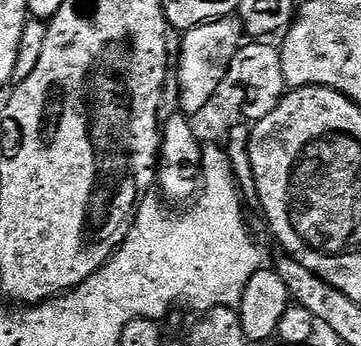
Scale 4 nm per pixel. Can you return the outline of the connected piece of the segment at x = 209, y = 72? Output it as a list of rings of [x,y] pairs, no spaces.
[[[239,18],[215,19],[183,32],[180,43],[180,107],[183,114],[193,117],[215,95],[222,84],[231,62],[246,39],[243,23]]]

